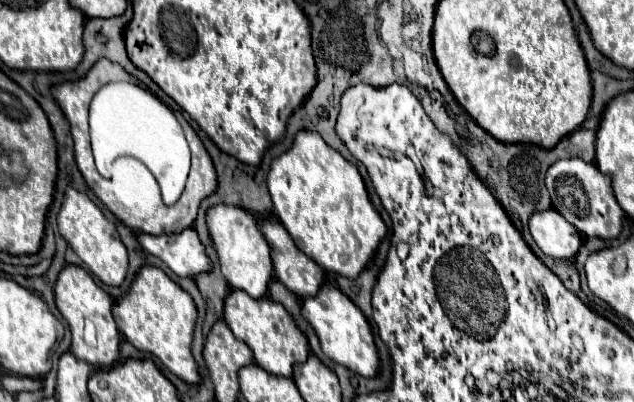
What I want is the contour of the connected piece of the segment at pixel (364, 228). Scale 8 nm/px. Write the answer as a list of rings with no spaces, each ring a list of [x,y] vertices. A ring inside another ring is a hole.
[[[307,130],[299,132],[293,140],[293,146],[271,162],[267,174],[267,188],[273,198],[273,208],[279,222],[291,234],[299,250],[303,250],[311,260],[315,260],[327,272],[347,278],[359,276],[361,270],[367,266],[369,258],[373,256],[373,252],[377,250],[379,242],[387,234],[387,226],[381,220],[379,212],[373,208],[357,166],[345,160],[329,144],[325,144],[323,138],[319,138],[319,134],[315,132]]]

